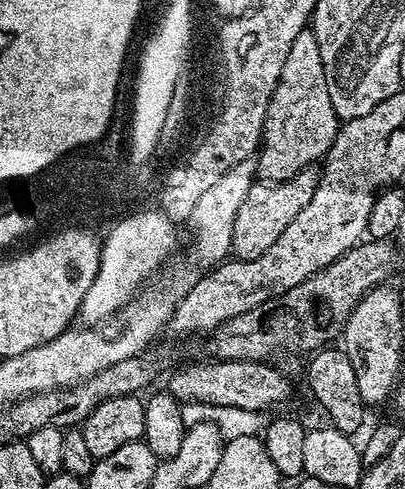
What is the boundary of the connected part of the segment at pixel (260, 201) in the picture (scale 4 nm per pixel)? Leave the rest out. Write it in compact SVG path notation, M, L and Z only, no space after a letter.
M308 167L284 181L252 185L237 211L237 219L233 219L231 253L241 261L252 261L257 259L257 255L265 255L265 251L269 251L269 247L273 247L273 242L281 236L281 231L297 219L299 212L305 211L319 182L319 174L318 168Z

